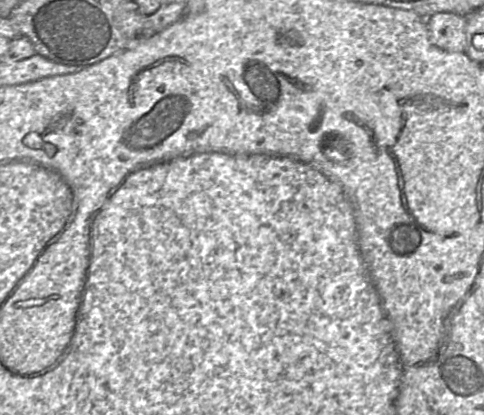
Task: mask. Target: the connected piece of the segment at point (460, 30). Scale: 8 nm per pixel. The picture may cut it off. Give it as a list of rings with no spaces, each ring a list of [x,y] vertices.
[[[453,12],[435,13],[426,20],[431,41],[447,52],[463,52],[466,46],[466,19]]]

